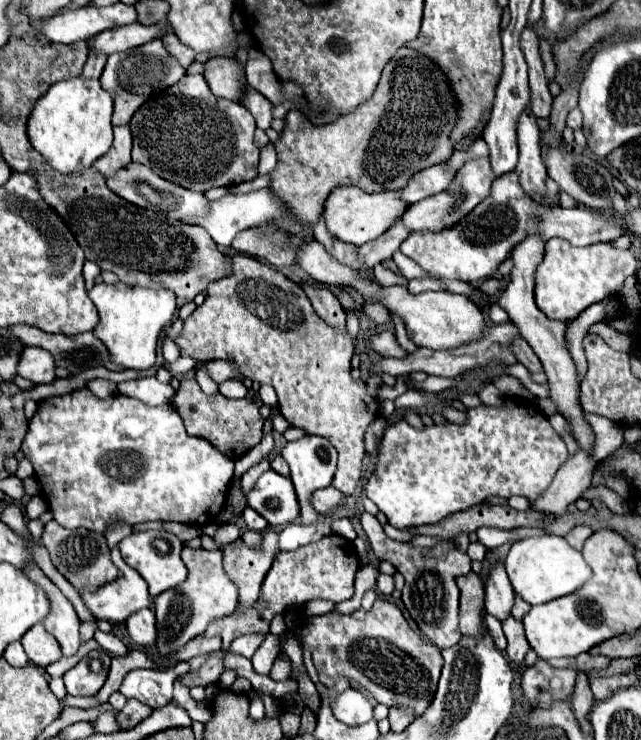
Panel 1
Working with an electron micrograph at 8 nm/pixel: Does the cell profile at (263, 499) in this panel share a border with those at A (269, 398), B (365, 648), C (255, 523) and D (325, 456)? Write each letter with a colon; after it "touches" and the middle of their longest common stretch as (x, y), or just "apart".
A: apart
B: apart
C: touches (258, 513)
D: touches (294, 489)

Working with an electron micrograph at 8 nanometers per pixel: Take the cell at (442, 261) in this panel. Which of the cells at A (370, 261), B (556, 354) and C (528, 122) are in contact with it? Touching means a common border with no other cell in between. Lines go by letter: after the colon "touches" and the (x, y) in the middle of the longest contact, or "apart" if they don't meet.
A: touches (403, 240)
B: touches (522, 241)
C: touches (520, 183)

